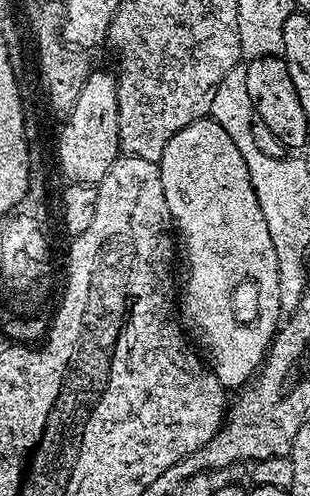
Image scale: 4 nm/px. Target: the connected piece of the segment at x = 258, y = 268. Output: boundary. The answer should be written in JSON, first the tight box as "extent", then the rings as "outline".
{"extent":[159,117,281,388],"outline":[[[207,117],[182,128],[182,132],[178,132],[166,144],[159,164],[168,212],[175,229],[178,231],[179,241],[180,238],[184,241],[184,258],[188,261],[188,295],[185,298],[183,295],[182,298],[183,317],[186,322],[186,317],[188,317],[188,322],[196,329],[201,344],[209,350],[206,358],[216,379],[225,388],[243,387],[259,371],[264,356],[268,353],[268,348],[272,344],[272,339],[276,336],[278,323],[281,321],[280,305],[278,304],[278,256],[274,256],[274,243],[270,241],[270,228],[266,228],[266,216],[262,216],[262,208],[258,208],[258,196],[254,196],[254,184],[250,184],[250,172],[246,172],[246,160],[242,160],[242,152],[238,152],[234,140],[230,140],[230,136],[226,136],[226,132],[217,122],[212,121],[211,117]]]}

